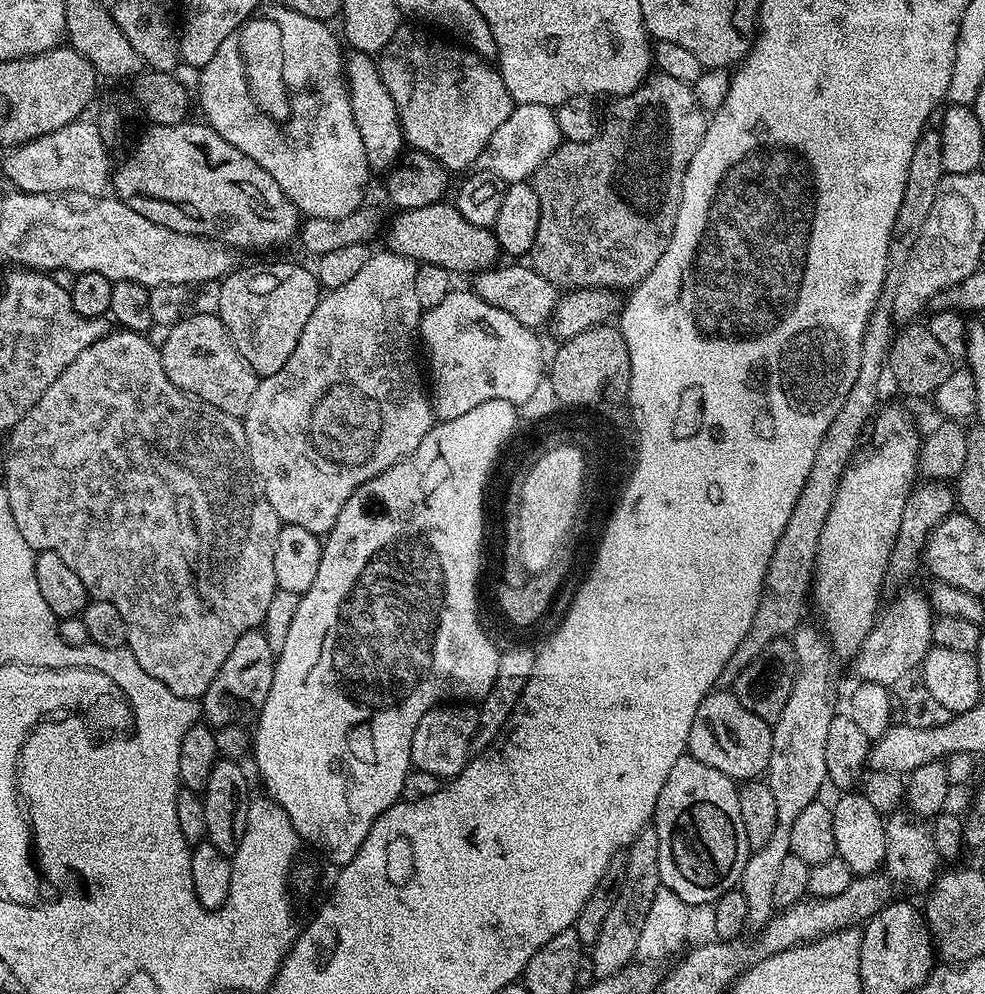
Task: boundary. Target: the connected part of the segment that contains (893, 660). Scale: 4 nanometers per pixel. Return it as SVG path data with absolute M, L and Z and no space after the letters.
M906 592L888 605L877 617L877 622L867 635L860 650L853 657L854 670L861 681L876 681L894 686L908 672L923 663L925 654L932 647L935 613L931 599L924 593Z

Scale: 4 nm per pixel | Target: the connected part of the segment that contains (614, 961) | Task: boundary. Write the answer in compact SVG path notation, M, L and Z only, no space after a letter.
M649 826L641 830L630 842L624 857L624 881L615 889L610 914L602 922L602 930L591 941L590 955L594 962L594 974L613 976L618 970L637 959L638 938L642 935L642 926L646 923L646 914L654 906L654 894L662 887L658 874L658 830Z

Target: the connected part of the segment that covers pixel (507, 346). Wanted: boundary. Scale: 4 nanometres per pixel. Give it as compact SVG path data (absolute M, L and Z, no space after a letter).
M453 290L448 293L446 298L442 298L442 302L438 302L438 306L427 309L420 317L420 330L418 333L419 343L428 351L428 368L426 364L426 372L432 375L432 384L430 380L430 399L432 401L432 410L435 417L441 421L449 421L451 418L458 418L459 415L467 414L469 410L474 410L474 406L482 406L482 402L490 402L491 400L505 400L511 404L519 406L522 402L526 402L526 398L530 398L530 394L534 394L538 382L546 372L546 352L540 349L540 340L536 337L537 333L531 328L518 322L516 317L511 317L505 310L500 310L498 306L492 306L489 302L476 296L472 290L467 292L459 292Z

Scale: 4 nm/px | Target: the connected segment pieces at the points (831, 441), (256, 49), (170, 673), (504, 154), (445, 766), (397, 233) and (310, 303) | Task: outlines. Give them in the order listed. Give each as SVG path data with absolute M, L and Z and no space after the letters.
M926 130L914 146L914 158L910 160L910 174L906 178L906 194L902 194L902 206L898 210L892 241L888 247L888 273L884 279L884 289L880 301L870 314L866 334L862 338L862 358L858 366L858 378L854 378L854 386L850 386L850 394L846 394L842 410L838 410L834 422L830 422L830 430L826 430L822 446L818 446L814 466L810 466L810 478L806 478L806 486L802 486L802 494L798 494L798 502L794 502L790 522L786 522L786 530L782 530L782 538L778 538L778 546L774 546L774 554L770 554L770 566L766 570L766 582L760 605L754 614L754 622L750 622L750 630L746 630L746 638L742 638L738 650L730 654L730 662L722 666L722 674L718 674L716 683L717 689L731 689L738 674L742 674L742 670L746 670L746 666L750 666L750 662L754 662L754 658L758 658L758 654L762 654L762 650L770 646L770 642L795 632L805 619L804 603L809 603L810 600L816 570L816 555L822 538L822 526L826 526L826 514L830 514L830 506L834 506L834 498L838 494L838 486L844 471L848 469L861 447L860 435L863 432L865 435L878 408L876 399L880 396L880 379L886 376L888 351L892 349L894 339L892 319L894 294L898 294L900 273L904 270L908 254L912 251L913 243L918 238L922 226L926 226L926 218L934 206L940 183L945 178L942 150L942 138L936 130Z
M272 2L266 6L264 4L248 19L242 21L235 32L230 33L218 50L214 51L214 58L199 69L200 108L204 111L203 119L208 127L214 129L223 140L230 142L230 146L242 150L242 154L258 162L258 166L262 166L262 170L266 170L266 174L270 174L270 178L274 178L274 182L282 186L282 194L286 194L286 198L290 198L290 202L294 202L296 209L305 217L346 218L346 214L354 214L354 210L358 210L365 203L364 191L368 188L370 169L366 158L366 146L362 146L362 134L358 134L358 126L354 122L352 97L348 95L346 60L342 52L340 56L341 41L338 36L336 41L335 34L328 27L325 21L306 18L306 14L298 14L298 10L284 8L279 2Z
M127 330L109 331L98 342L86 346L86 350L82 350L78 354L78 358L74 358L74 362L70 362L70 366L66 366L66 370L62 370L60 377L44 391L42 398L38 398L38 402L34 402L32 409L7 433L8 457L4 460L2 486L10 498L10 514L14 514L14 522L18 522L18 530L22 530L22 538L26 538L26 542L30 542L30 546L37 552L58 554L58 558L62 558L62 562L66 562L66 566L70 566L70 570L74 570L74 574L78 574L78 578L82 578L82 586L86 586L91 599L111 602L122 613L122 622L126 622L126 634L128 635L126 646L131 650L132 659L140 670L150 674L158 682L162 682L166 688L172 691L173 696L196 700L203 697L204 691L210 686L210 682L214 682L214 674L218 674L218 670L222 670L222 662L226 662L230 650L234 650L234 642L238 642L238 638L242 638L242 634L259 629L263 625L260 623L267 618L268 611L272 608L272 599L278 596L276 579L274 578L274 545L278 543L278 530L281 523L278 514L274 514L274 506L270 506L270 502L266 502L266 494L260 489L260 482L256 478L256 473L252 471L252 464L248 460L248 443L246 442L243 423L237 417L226 414L222 410L202 402L196 396L191 396L189 392L176 388L174 382L170 382L170 378L166 378L166 370L162 366L159 347L155 343L152 345L147 340L148 338L147 335Z
M540 103L516 104L506 121L502 122L487 140L476 164L481 171L497 174L505 183L523 183L562 141L563 136L558 129L553 109Z
M444 702L431 708L422 718L418 718L418 726L414 726L414 738L410 738L410 758L412 768L426 770L441 778L451 778L460 773L473 755L472 738L476 727L480 725L480 713L468 702Z
M452 202L403 209L389 224L387 221L383 236L388 243L385 244L387 251L398 252L401 256L408 256L420 264L442 266L453 274L476 274L481 270L487 270L502 256L495 231L492 228L474 226L474 222L466 222L466 218L462 218L462 214Z
M256 264L253 268L239 268L219 281L220 293L216 296L215 311L226 326L238 354L252 367L257 377L278 374L278 370L286 366L286 358L294 354L294 346L298 346L298 338L302 338L306 322L310 322L310 314L314 314L318 306L322 295L320 282L311 267L303 268L300 264Z

